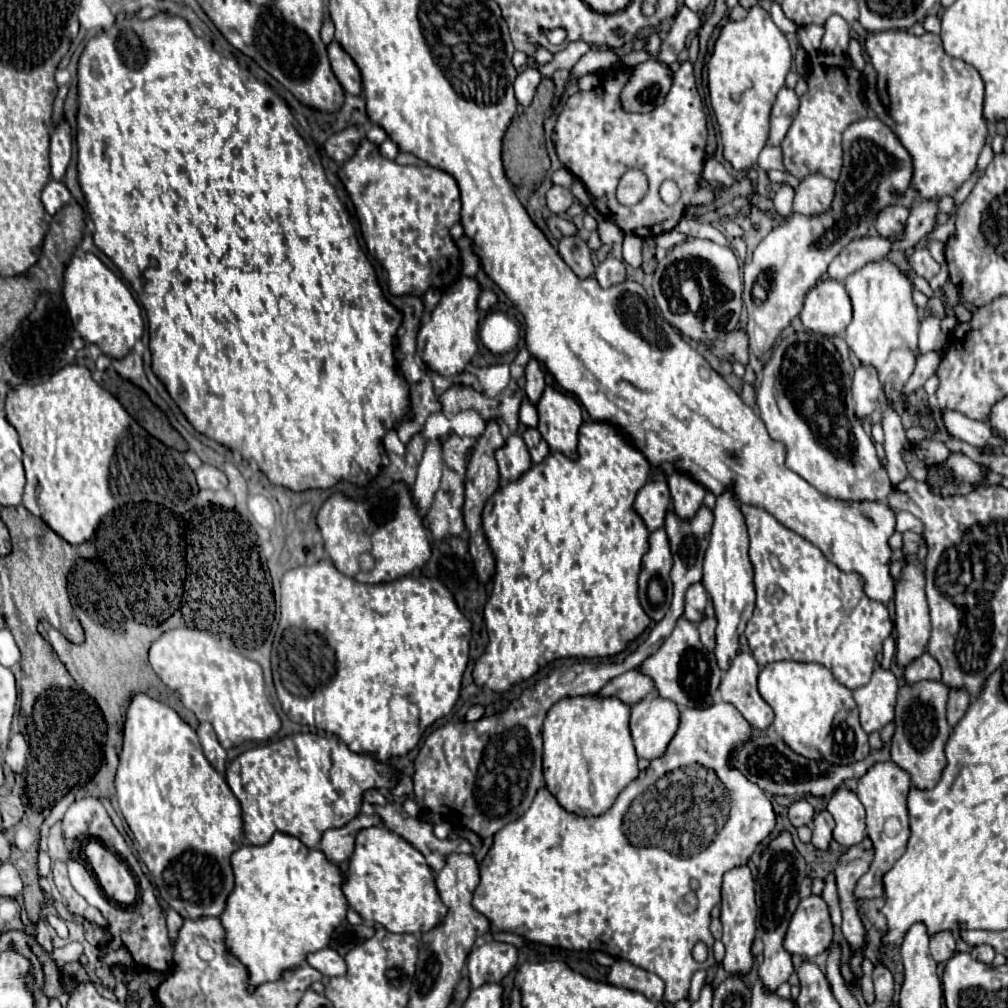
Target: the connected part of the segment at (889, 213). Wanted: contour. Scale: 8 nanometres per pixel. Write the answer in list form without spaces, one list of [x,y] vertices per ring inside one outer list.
[[[887,206],[885,210],[881,210],[881,214],[877,214],[875,230],[881,236],[893,236],[905,226],[907,216],[909,216],[909,210],[905,206]]]

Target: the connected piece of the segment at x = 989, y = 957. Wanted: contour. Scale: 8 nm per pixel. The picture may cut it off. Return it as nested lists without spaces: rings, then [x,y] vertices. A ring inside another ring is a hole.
[[[975,946],[973,950],[971,950],[971,956],[973,958],[977,958],[979,962],[985,962],[985,964],[991,964],[993,962],[993,956],[995,956],[995,950],[991,948],[991,946]]]

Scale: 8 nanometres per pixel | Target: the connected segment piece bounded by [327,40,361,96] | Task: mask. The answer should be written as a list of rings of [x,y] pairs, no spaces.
[[[335,40],[331,44],[327,44],[327,52],[329,52],[331,68],[337,76],[337,80],[341,82],[343,90],[347,94],[359,96],[361,94],[361,74],[359,74],[359,68],[355,66],[355,62],[349,58],[349,54],[345,54],[341,44]]]

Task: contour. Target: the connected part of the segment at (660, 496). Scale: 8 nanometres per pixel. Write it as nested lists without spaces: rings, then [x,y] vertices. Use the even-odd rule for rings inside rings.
[[[651,480],[639,490],[633,508],[641,516],[641,520],[645,522],[647,530],[653,532],[663,526],[669,504],[671,504],[671,496],[669,496],[667,482],[665,480]]]

